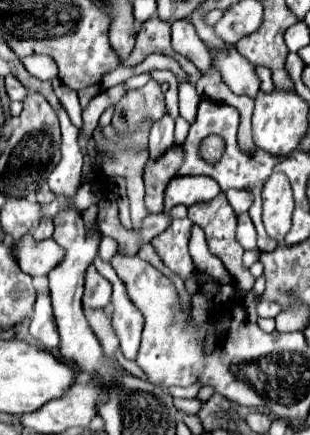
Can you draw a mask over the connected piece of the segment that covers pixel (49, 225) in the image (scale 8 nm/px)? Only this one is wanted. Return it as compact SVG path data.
M45 215L45 217L41 219L41 223L39 223L39 227L35 229L33 237L35 237L37 241L43 241L43 239L49 239L51 233L53 233L53 217L47 217L47 215Z

